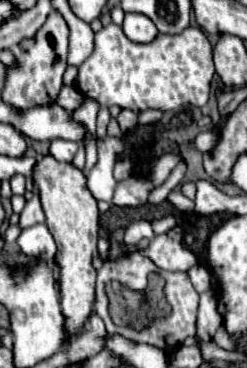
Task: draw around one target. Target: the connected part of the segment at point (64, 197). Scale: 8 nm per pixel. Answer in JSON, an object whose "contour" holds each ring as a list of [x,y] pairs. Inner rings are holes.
{"contour":[[[43,156],[41,160],[37,160],[35,168],[33,168],[33,184],[39,192],[41,198],[41,206],[43,212],[47,216],[47,228],[53,234],[55,242],[57,242],[57,262],[61,266],[61,308],[63,308],[63,316],[67,318],[65,326],[71,334],[79,332],[91,312],[91,304],[95,300],[95,268],[91,266],[91,258],[97,252],[97,232],[99,232],[99,208],[97,208],[97,200],[93,198],[93,194],[89,194],[89,190],[85,190],[85,174],[83,170],[77,170],[73,164],[69,162],[57,162],[53,156]]]}

